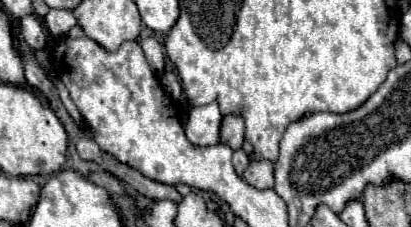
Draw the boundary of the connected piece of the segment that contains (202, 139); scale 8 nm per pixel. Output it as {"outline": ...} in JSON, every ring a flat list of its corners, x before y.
{"outline":[[217,103,193,107,185,125,187,139,195,145,217,145,221,141,221,119]]}

